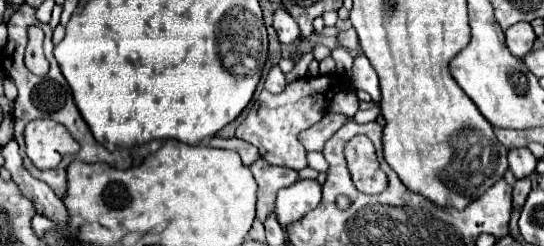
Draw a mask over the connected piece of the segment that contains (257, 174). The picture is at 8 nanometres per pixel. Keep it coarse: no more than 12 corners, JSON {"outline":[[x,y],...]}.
{"outline":[[250,165],[258,183],[256,217],[264,223],[274,211],[278,189],[292,185],[298,173],[268,165]]}

